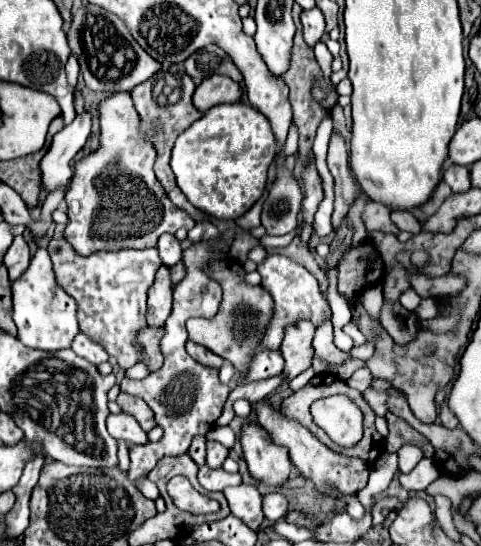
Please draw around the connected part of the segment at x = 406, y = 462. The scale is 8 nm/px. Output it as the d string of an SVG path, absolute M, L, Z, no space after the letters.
M415 444L401 446L401 450L397 454L399 454L399 472L403 472L403 474L409 474L417 466L417 462L423 458L421 448L417 448Z

